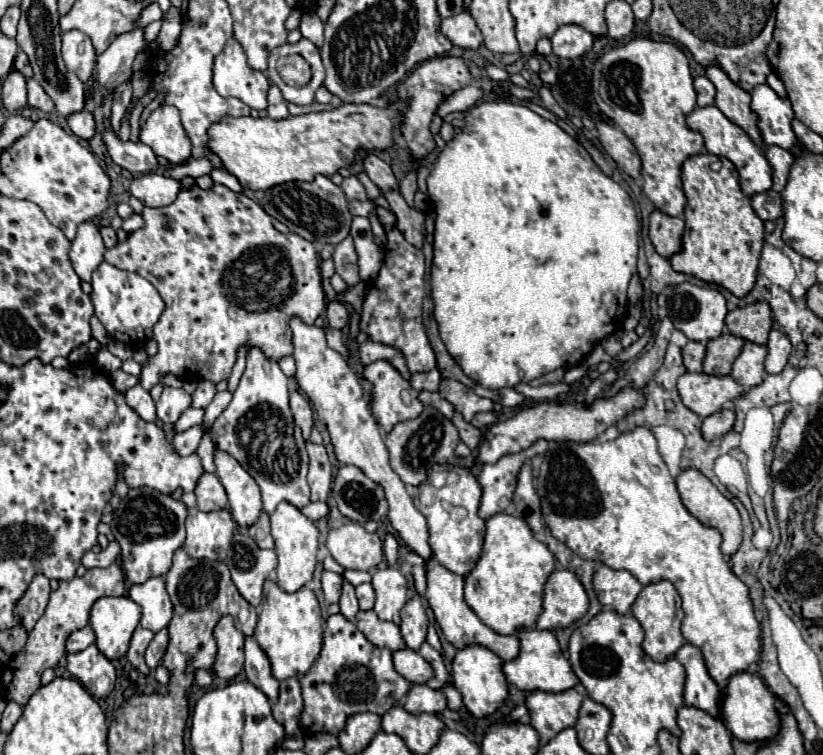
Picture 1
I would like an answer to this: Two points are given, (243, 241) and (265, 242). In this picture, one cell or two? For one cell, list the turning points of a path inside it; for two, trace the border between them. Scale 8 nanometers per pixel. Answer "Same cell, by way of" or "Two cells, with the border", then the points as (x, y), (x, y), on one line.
Same cell, by way of (253, 239)

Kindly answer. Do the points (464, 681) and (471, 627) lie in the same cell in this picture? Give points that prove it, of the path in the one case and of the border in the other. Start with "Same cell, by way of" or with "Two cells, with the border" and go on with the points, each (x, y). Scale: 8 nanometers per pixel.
Two cells, with the border (457, 649), (464, 649), (472, 644), (485, 646), (494, 654), (497, 654), (503, 661)

